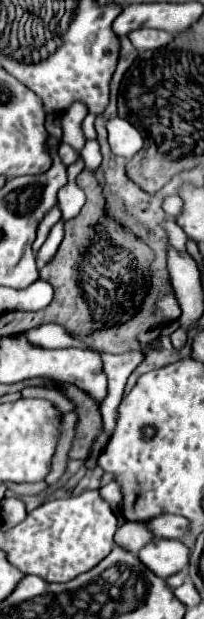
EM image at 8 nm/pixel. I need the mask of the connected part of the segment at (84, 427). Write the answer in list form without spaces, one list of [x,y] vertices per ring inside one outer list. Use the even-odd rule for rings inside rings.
[[[76,388],[76,392],[66,392],[66,398],[76,404],[74,412],[78,412],[78,426],[74,444],[70,448],[70,460],[86,460],[92,440],[100,432],[102,416],[98,412],[98,404],[86,392]]]

